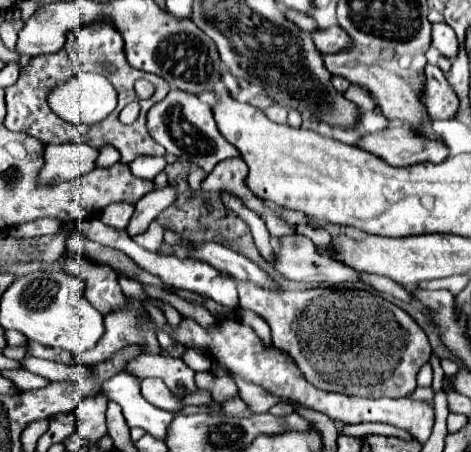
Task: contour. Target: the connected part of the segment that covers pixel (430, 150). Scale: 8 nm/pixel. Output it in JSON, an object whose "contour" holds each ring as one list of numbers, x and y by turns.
{"contour":[[390,126,376,134,366,134,360,138,358,146,390,162,390,166,412,166,424,160,442,162,450,154,446,142,418,138,418,134,410,134,406,126]]}

